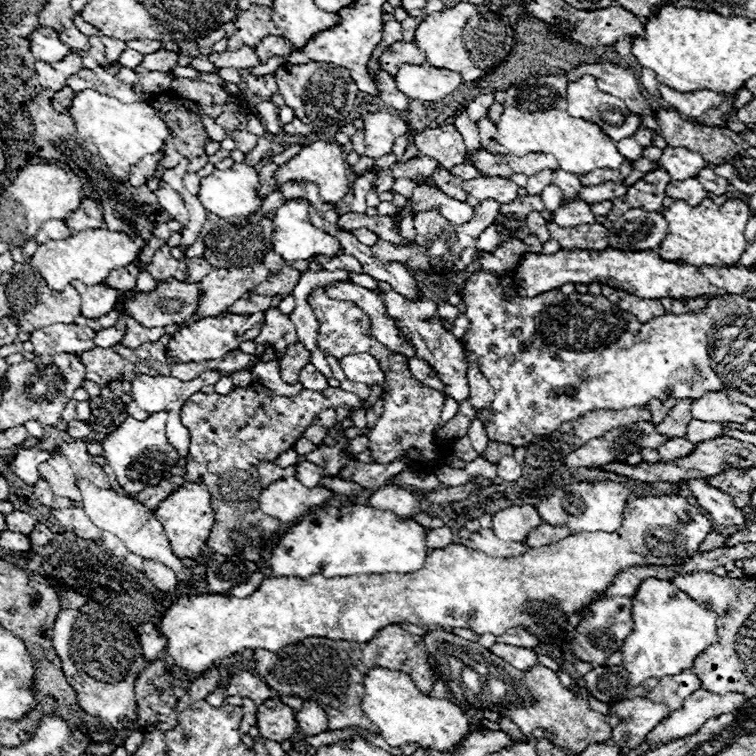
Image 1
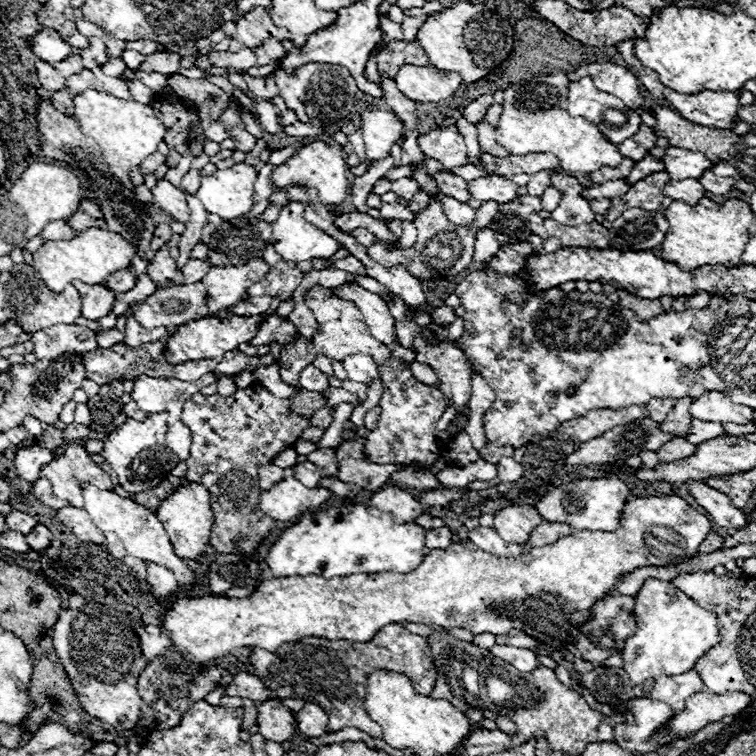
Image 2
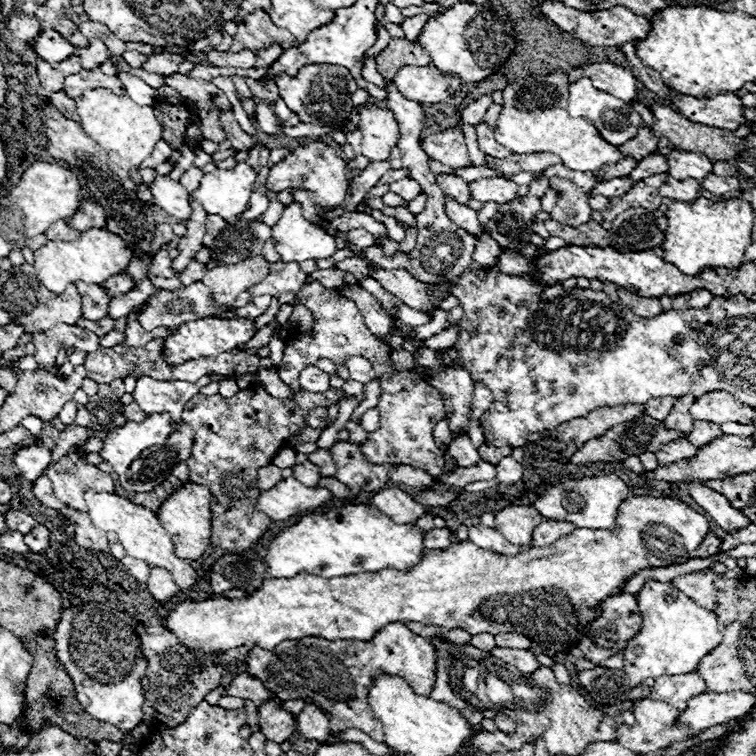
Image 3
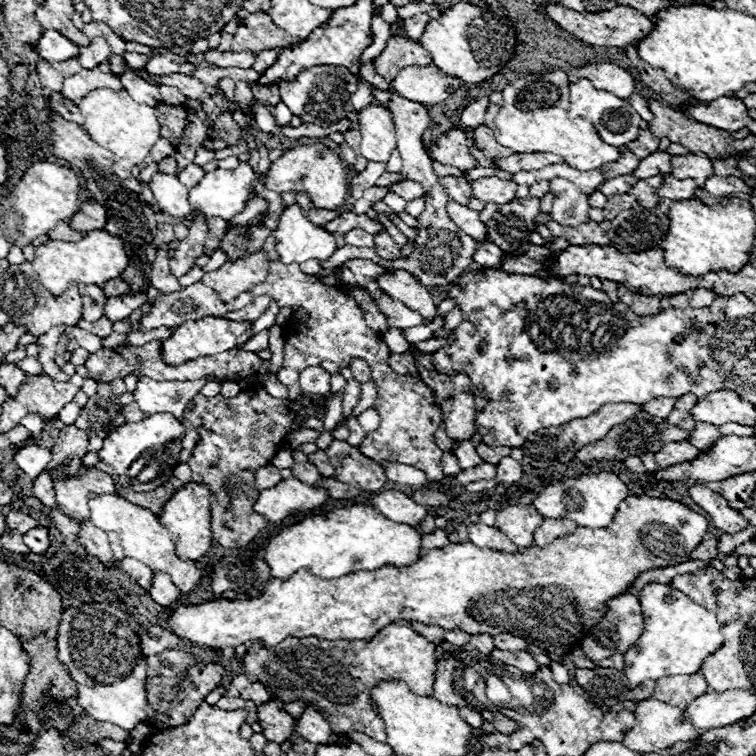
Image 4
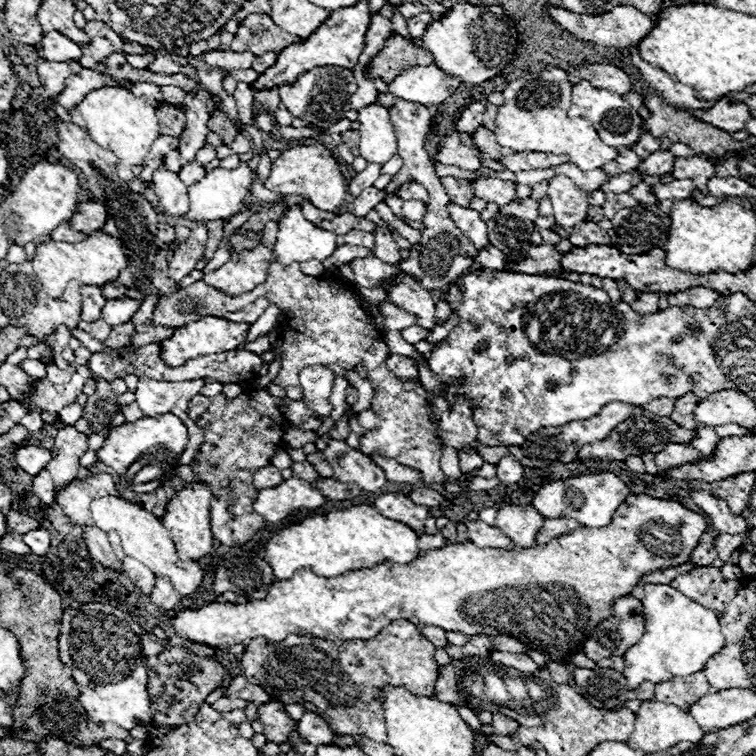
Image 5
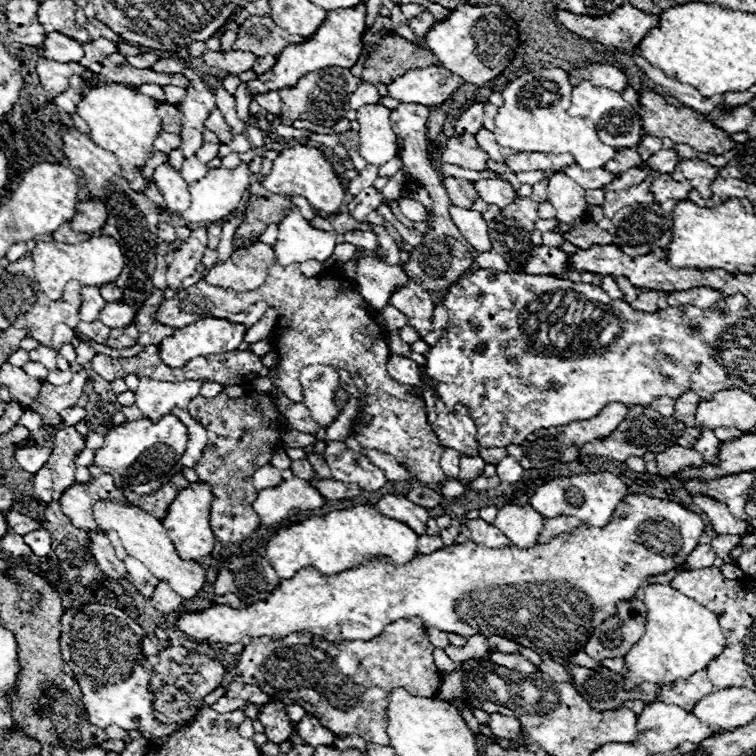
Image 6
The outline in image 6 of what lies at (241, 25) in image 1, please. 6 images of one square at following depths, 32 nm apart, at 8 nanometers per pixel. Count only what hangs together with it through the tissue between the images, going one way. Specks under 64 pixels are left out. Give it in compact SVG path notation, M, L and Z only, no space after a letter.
M252 16L238 28L238 40L234 50L252 52L256 56L278 56L288 44L302 44L304 38L296 38L286 30L280 30L268 16Z

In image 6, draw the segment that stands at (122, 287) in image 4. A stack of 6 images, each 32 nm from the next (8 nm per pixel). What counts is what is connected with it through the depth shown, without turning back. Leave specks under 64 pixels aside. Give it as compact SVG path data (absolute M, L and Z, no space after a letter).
M108 284L108 286L100 286L100 294L106 302L116 302L122 298L122 290L116 284Z

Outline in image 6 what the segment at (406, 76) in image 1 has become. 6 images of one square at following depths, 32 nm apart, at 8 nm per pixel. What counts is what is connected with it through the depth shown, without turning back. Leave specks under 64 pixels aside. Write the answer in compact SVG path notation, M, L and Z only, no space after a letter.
M428 66L424 70L408 70L388 86L388 94L406 104L424 104L428 108L450 98L464 80L444 68Z

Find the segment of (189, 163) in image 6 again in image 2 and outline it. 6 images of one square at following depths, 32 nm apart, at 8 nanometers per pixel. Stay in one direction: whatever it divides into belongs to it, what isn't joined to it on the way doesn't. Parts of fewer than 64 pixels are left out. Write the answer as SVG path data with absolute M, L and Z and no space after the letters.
M188 170L184 176L182 176L182 186L186 192L194 194L198 188L200 188L200 170Z

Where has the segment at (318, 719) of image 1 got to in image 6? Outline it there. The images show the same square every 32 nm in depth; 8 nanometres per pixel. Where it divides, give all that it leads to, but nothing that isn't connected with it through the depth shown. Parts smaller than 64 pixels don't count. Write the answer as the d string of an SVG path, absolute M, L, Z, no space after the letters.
M306 714L302 718L302 722L296 726L296 732L310 746L332 746L334 738L336 738L330 730L320 726L320 722L310 714Z

